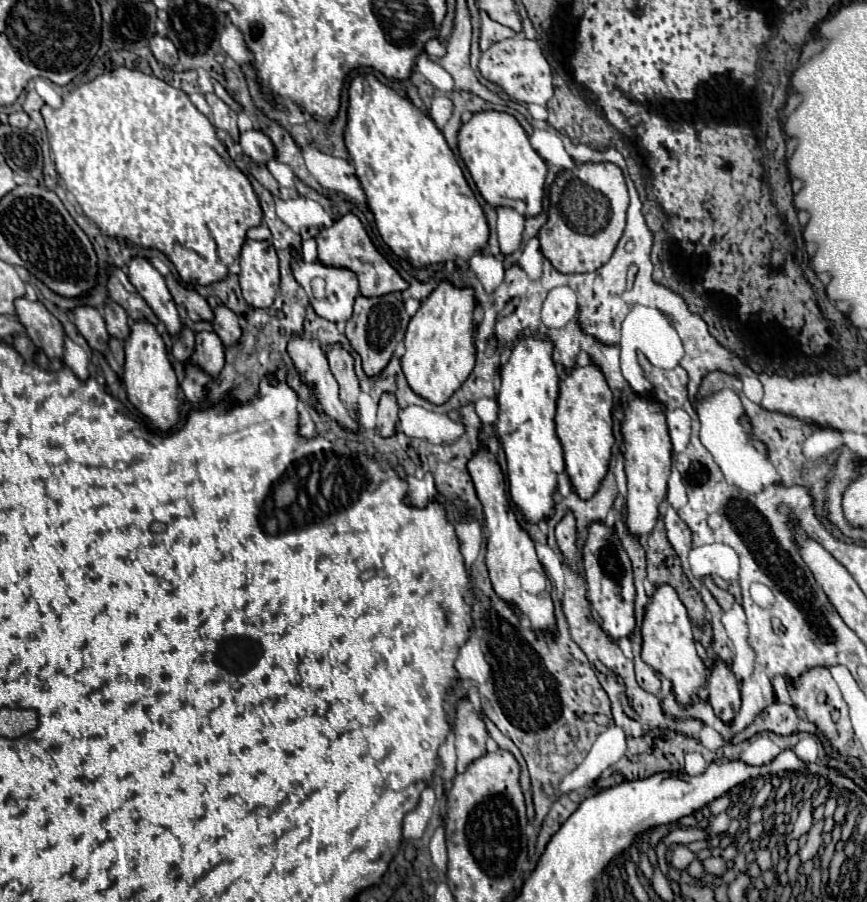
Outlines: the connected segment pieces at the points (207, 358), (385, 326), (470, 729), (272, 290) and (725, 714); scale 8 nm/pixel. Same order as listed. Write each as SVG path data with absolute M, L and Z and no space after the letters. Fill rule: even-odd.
M214 331L196 333L196 345L192 353L194 363L208 375L218 375L224 367L224 345Z
M396 293L396 309L394 313L390 313L388 307L388 295L386 297L364 297L358 295L354 301L354 313L352 317L346 321L346 337L350 339L350 345L354 347L354 351L362 357L362 367L366 371L366 375L378 375L390 361L390 357L394 355L396 343L404 339L404 331L406 325L410 321L404 305L402 305L402 295ZM380 301L384 301L382 309L380 309Z
M466 699L458 701L454 735L456 735L458 773L464 773L472 761L476 761L478 757L484 757L488 753L486 751L488 731L484 727L484 721L476 713L472 713L472 705Z
M246 239L240 255L240 287L248 305L270 307L278 289L278 257L268 241Z
M722 659L714 661L710 669L708 687L710 687L708 699L710 699L714 713L722 721L730 723L740 709L740 681L736 679L736 675L732 673L726 661Z

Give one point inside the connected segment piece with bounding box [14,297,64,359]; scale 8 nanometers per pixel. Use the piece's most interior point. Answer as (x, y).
(41, 326)

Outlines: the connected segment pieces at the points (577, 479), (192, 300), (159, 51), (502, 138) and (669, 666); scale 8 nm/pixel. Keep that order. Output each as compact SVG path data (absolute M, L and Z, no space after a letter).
M590 363L574 367L560 381L560 395L556 401L556 433L564 447L564 463L570 483L582 499L592 497L608 471L610 449L614 445L612 391L608 389L598 365Z
M172 273L166 275L166 285L168 285L168 289L170 289L172 297L174 297L174 303L176 303L178 307L182 305L182 309L186 309L186 315L188 315L192 321L202 321L202 319L212 321L214 313L212 313L210 305L208 305L206 299L200 297L194 289L188 289L188 287L180 285L180 283L174 279Z
M154 35L150 39L150 49L152 49L154 57L158 59L158 63L162 63L162 65L174 65L178 61L178 51L168 37Z
M504 111L474 113L458 131L458 149L478 191L492 207L508 205L524 217L542 211L546 163L530 145L526 131L516 117Z
M658 585L646 605L642 621L642 659L660 675L672 681L672 691L682 705L688 705L706 681L706 667L696 653L686 607L682 605L682 601L678 601L678 593L674 593L672 585Z

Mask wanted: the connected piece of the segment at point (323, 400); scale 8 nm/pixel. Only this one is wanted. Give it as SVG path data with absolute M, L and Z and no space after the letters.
M294 333L290 337L288 355L292 357L296 369L300 371L302 381L314 383L316 387L316 409L334 417L340 425L348 429L356 429L356 419L348 415L346 407L338 397L338 383L330 373L326 353L322 351L320 343L312 337L304 337L302 333Z

